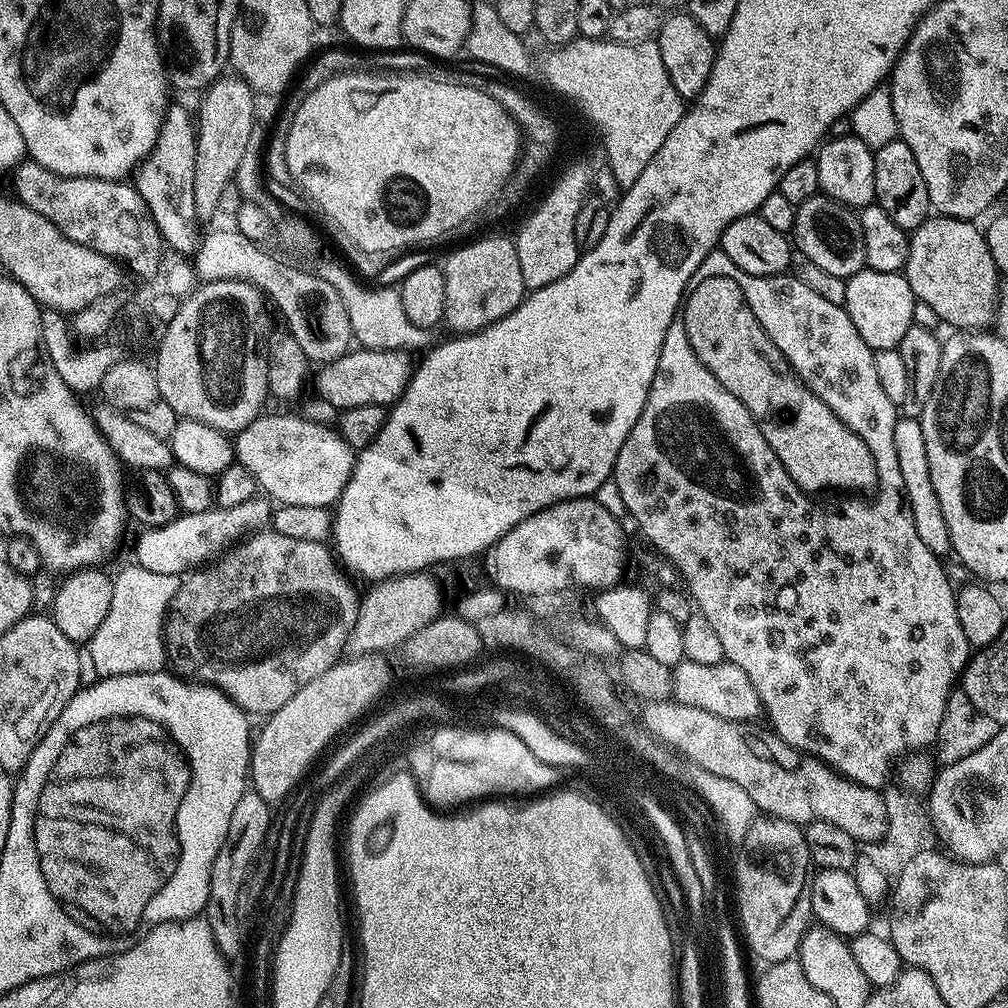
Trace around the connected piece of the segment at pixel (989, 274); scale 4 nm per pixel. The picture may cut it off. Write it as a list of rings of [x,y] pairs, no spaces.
[[[929,215],[909,235],[908,257],[902,275],[910,282],[917,300],[931,306],[934,314],[952,330],[984,330],[993,323],[1001,273],[990,258],[988,237],[970,220]]]

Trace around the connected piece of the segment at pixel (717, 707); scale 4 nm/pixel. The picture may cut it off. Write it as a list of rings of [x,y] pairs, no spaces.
[[[687,659],[677,662],[672,669],[671,699],[678,704],[698,706],[698,710],[707,710],[709,714],[718,714],[718,718],[731,720],[747,720],[749,722],[761,715],[762,705],[758,698],[758,690],[746,678],[743,670],[738,670],[728,660],[721,660],[719,664],[706,665]]]

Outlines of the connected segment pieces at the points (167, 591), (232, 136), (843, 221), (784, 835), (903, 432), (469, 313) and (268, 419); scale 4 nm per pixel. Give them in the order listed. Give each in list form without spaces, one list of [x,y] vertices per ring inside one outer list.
[[[139,566],[115,573],[110,611],[86,644],[90,658],[94,658],[97,677],[165,671],[164,617],[168,615],[168,603],[174,598],[180,581],[179,575],[156,574]]]
[[[228,74],[215,80],[213,84],[208,85],[203,96],[200,118],[198,114],[198,123],[195,125],[194,194],[190,204],[197,213],[200,211],[204,216],[212,216],[224,196],[224,191],[228,186],[230,188],[236,179],[238,162],[242,159],[246,140],[257,118],[256,108],[252,105],[254,99],[252,88],[235,75]]]
[[[826,195],[811,196],[797,207],[791,235],[794,237],[795,251],[806,254],[810,262],[816,263],[821,270],[827,270],[830,274],[847,278],[858,274],[866,266],[859,215]]]
[[[761,815],[750,826],[739,852],[735,863],[741,868],[742,878],[734,908],[740,911],[738,928],[743,939],[748,939],[749,950],[765,965],[793,959],[814,920],[808,893],[808,868],[813,867],[813,862],[803,827],[777,816]]]
[[[901,415],[894,426],[894,450],[898,454],[898,470],[902,470],[902,486],[904,499],[914,518],[914,530],[918,530],[918,538],[930,549],[930,554],[944,558],[952,552],[950,542],[950,526],[946,526],[946,517],[942,514],[942,502],[938,502],[938,494],[934,494],[934,482],[930,482],[930,462],[926,458],[926,438],[922,435],[922,426],[915,416]]]
[[[488,236],[485,240],[476,240],[473,244],[464,244],[457,252],[449,254],[442,260],[444,277],[446,278],[446,310],[443,323],[453,328],[453,333],[467,334],[482,332],[494,322],[498,322],[506,314],[510,314],[520,305],[526,295],[522,282],[522,266],[518,266],[518,254],[515,243],[504,236]]]
[[[257,416],[250,426],[234,436],[235,463],[254,474],[257,489],[277,505],[335,505],[350,482],[357,453],[340,437],[335,427],[319,420],[297,416]]]

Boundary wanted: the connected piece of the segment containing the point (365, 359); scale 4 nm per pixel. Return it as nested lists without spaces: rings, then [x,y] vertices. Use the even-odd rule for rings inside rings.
[[[361,347],[358,352],[349,350],[343,356],[323,365],[316,376],[319,399],[330,402],[337,410],[383,404],[391,406],[406,390],[414,371],[414,360],[401,349],[370,349]]]

